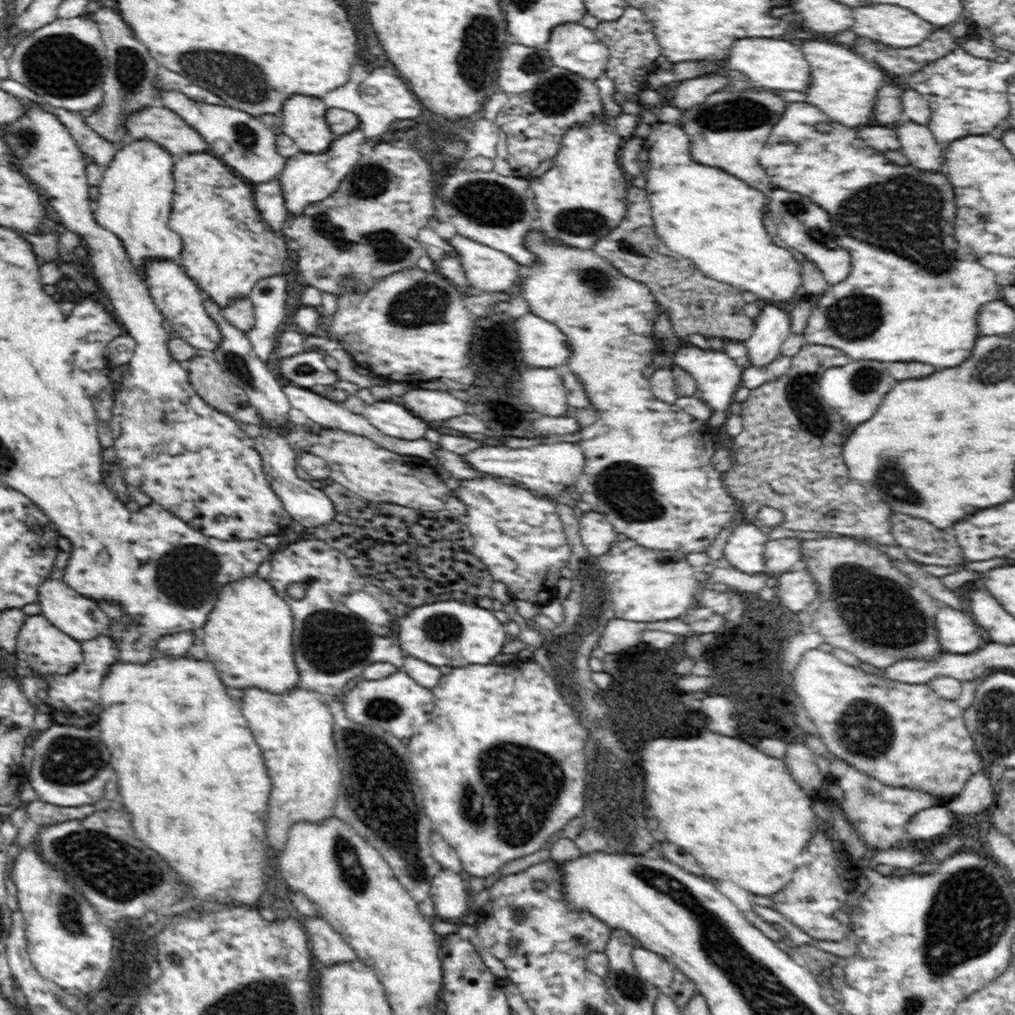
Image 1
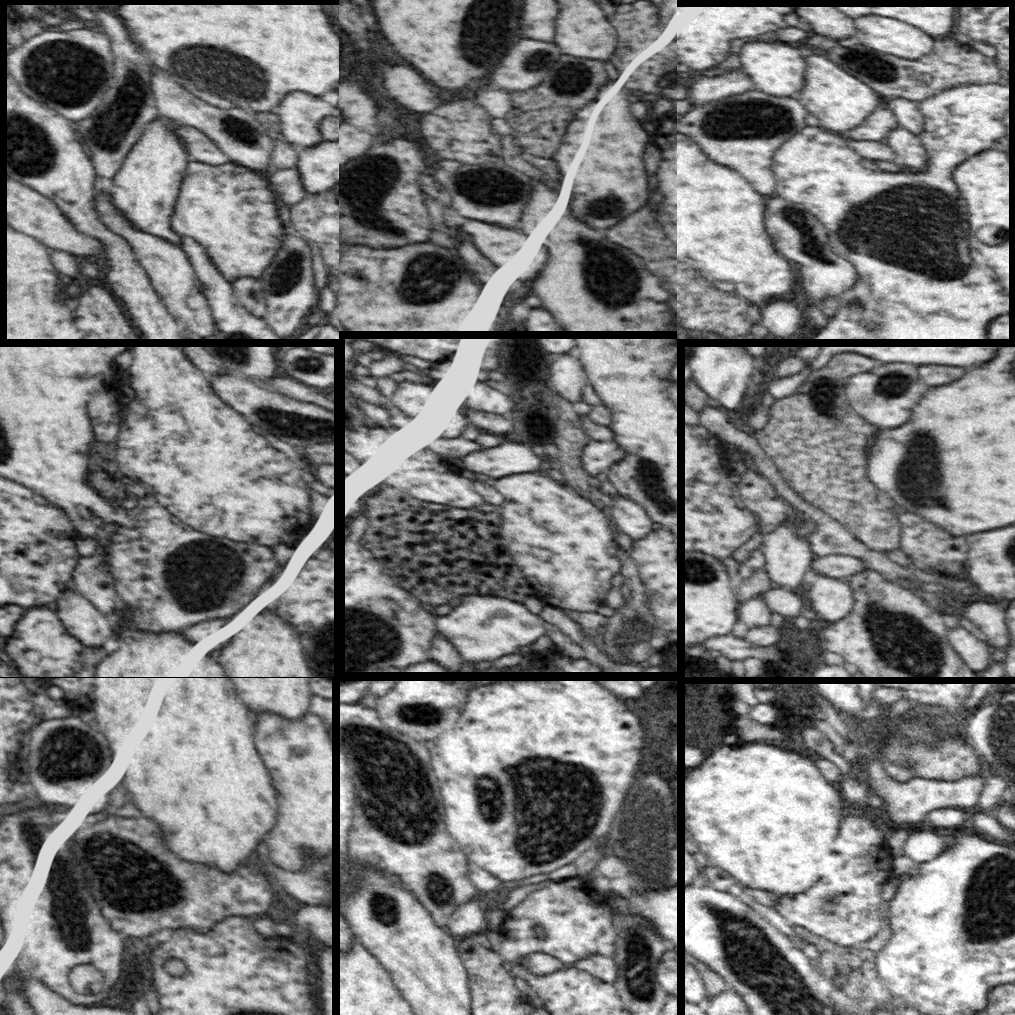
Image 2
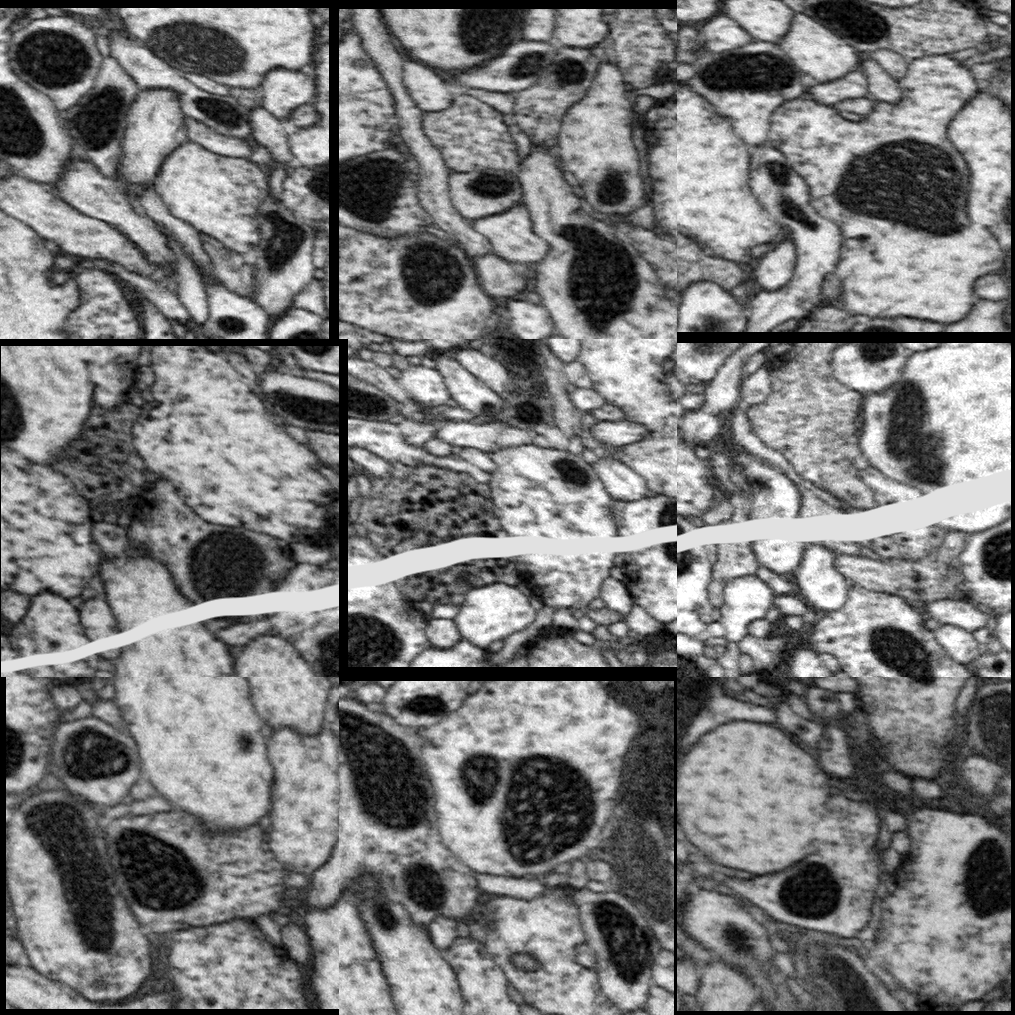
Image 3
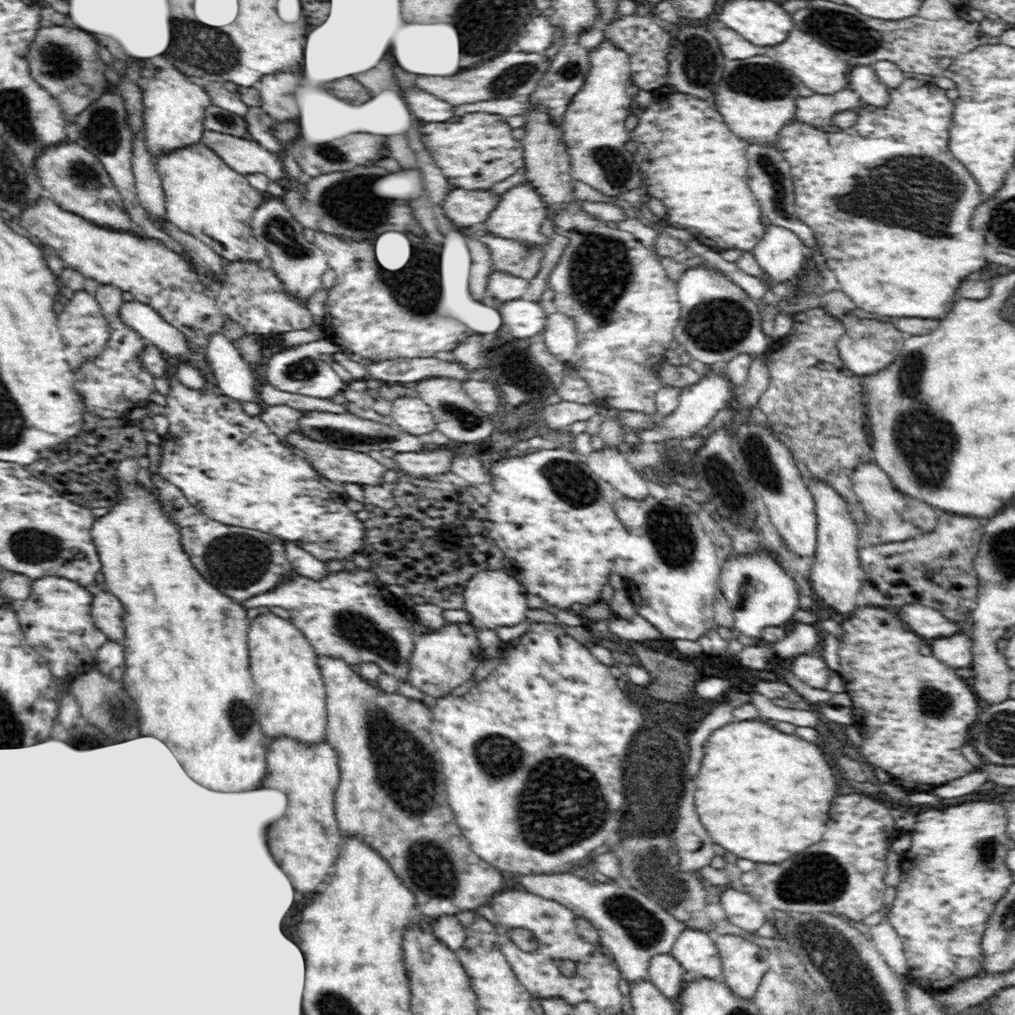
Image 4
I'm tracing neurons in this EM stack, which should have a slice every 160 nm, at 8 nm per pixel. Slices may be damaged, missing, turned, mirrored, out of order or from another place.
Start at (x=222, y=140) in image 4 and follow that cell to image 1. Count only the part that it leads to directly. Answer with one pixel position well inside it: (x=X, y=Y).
(x=157, y=123)

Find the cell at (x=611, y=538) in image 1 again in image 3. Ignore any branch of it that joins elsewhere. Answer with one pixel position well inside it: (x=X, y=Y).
(x=624, y=484)

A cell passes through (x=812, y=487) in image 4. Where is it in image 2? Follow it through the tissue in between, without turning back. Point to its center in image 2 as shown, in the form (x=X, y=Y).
(x=831, y=599)

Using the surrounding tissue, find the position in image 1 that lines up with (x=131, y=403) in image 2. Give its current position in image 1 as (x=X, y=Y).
(x=133, y=397)

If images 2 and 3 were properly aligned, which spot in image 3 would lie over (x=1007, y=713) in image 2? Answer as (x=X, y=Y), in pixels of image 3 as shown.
(x=990, y=706)

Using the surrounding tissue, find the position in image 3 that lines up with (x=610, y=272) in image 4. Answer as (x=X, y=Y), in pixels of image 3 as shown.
(x=609, y=282)

